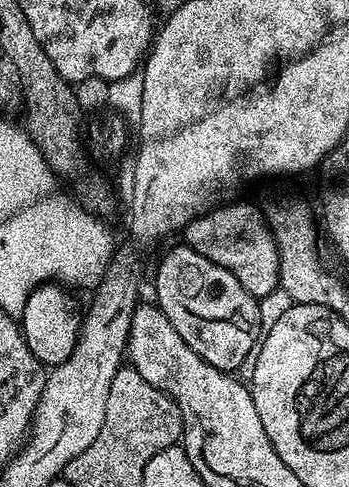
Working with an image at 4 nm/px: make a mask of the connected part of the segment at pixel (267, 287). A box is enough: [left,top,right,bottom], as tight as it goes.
[183,199,279,299]

